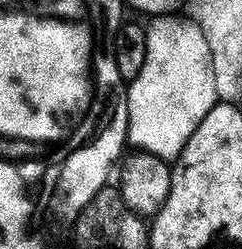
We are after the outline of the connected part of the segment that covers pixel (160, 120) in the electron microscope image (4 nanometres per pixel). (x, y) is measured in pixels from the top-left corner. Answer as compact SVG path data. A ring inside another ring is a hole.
M157 16L150 22L153 23L145 26L147 60L143 60L139 76L135 76L135 80L128 83L125 95L129 117L127 142L130 147L146 150L147 153L166 160L175 160L183 152L187 140L191 140L191 132L199 128L203 116L207 116L207 112L211 112L211 108L219 101L215 76L212 74L212 56L203 32L188 16Z

